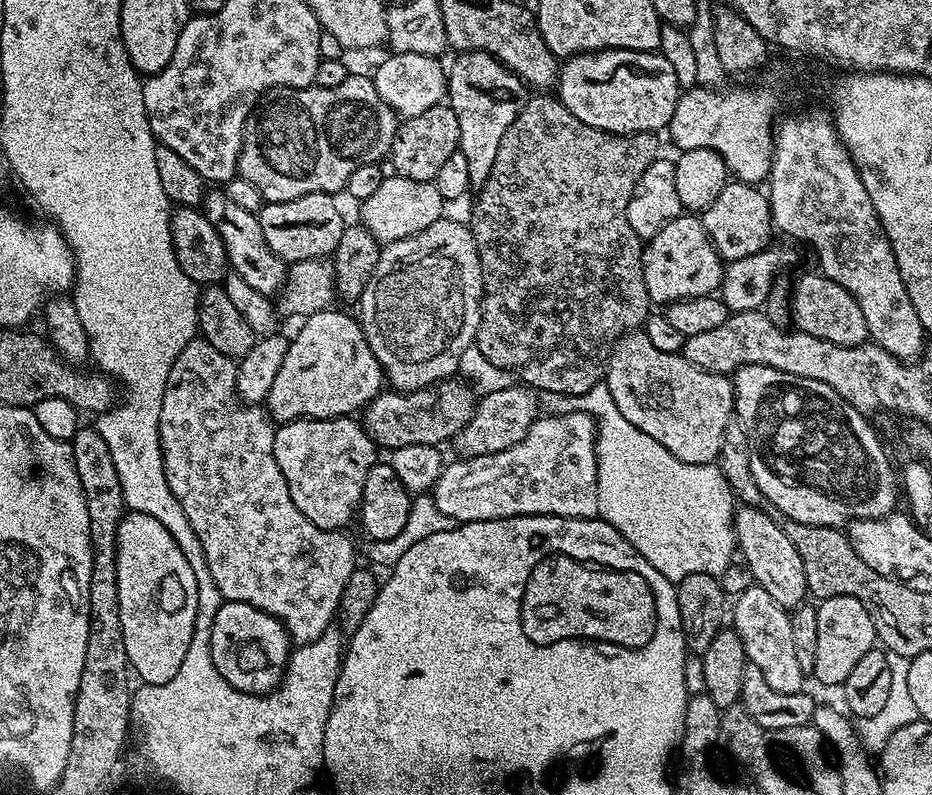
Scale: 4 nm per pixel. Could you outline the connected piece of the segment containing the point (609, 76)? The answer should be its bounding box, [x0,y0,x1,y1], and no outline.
[558,48,681,136]

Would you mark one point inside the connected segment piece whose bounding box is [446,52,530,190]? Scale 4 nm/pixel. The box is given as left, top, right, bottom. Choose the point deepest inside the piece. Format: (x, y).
(486, 95)

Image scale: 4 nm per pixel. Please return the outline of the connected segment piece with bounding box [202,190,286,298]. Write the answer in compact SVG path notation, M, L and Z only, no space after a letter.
M224 190L205 191L202 211L208 221L218 230L226 246L231 271L243 278L250 286L254 286L254 290L258 290L262 295L269 298L275 297L284 287L286 264L274 254L274 250L270 250L270 246L266 246L266 237L262 234L259 215L245 210L243 206L238 206Z

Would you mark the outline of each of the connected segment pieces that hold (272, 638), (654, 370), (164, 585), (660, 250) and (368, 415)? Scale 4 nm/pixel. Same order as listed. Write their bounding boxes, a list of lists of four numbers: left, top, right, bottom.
[[210,600,290,696],[606,330,736,464],[116,511,201,658],[642,214,725,306],[362,379,477,450]]

